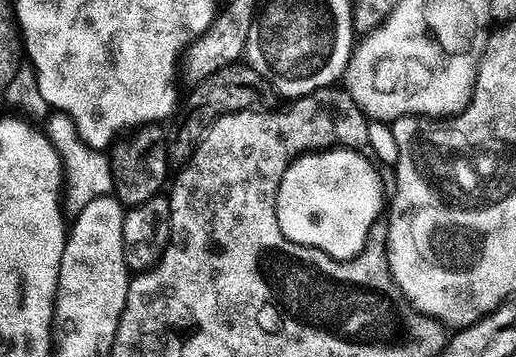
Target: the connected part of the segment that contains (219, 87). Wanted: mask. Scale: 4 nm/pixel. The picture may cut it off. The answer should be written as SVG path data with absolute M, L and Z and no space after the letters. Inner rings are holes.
M235 64L221 68L211 77L209 85L200 94L201 106L196 106L184 118L184 123L176 130L172 143L167 143L169 159L173 163L183 164L188 161L196 146L204 138L204 132L222 114L233 114L239 110L270 110L277 105L278 95L270 83L254 68L247 64Z

